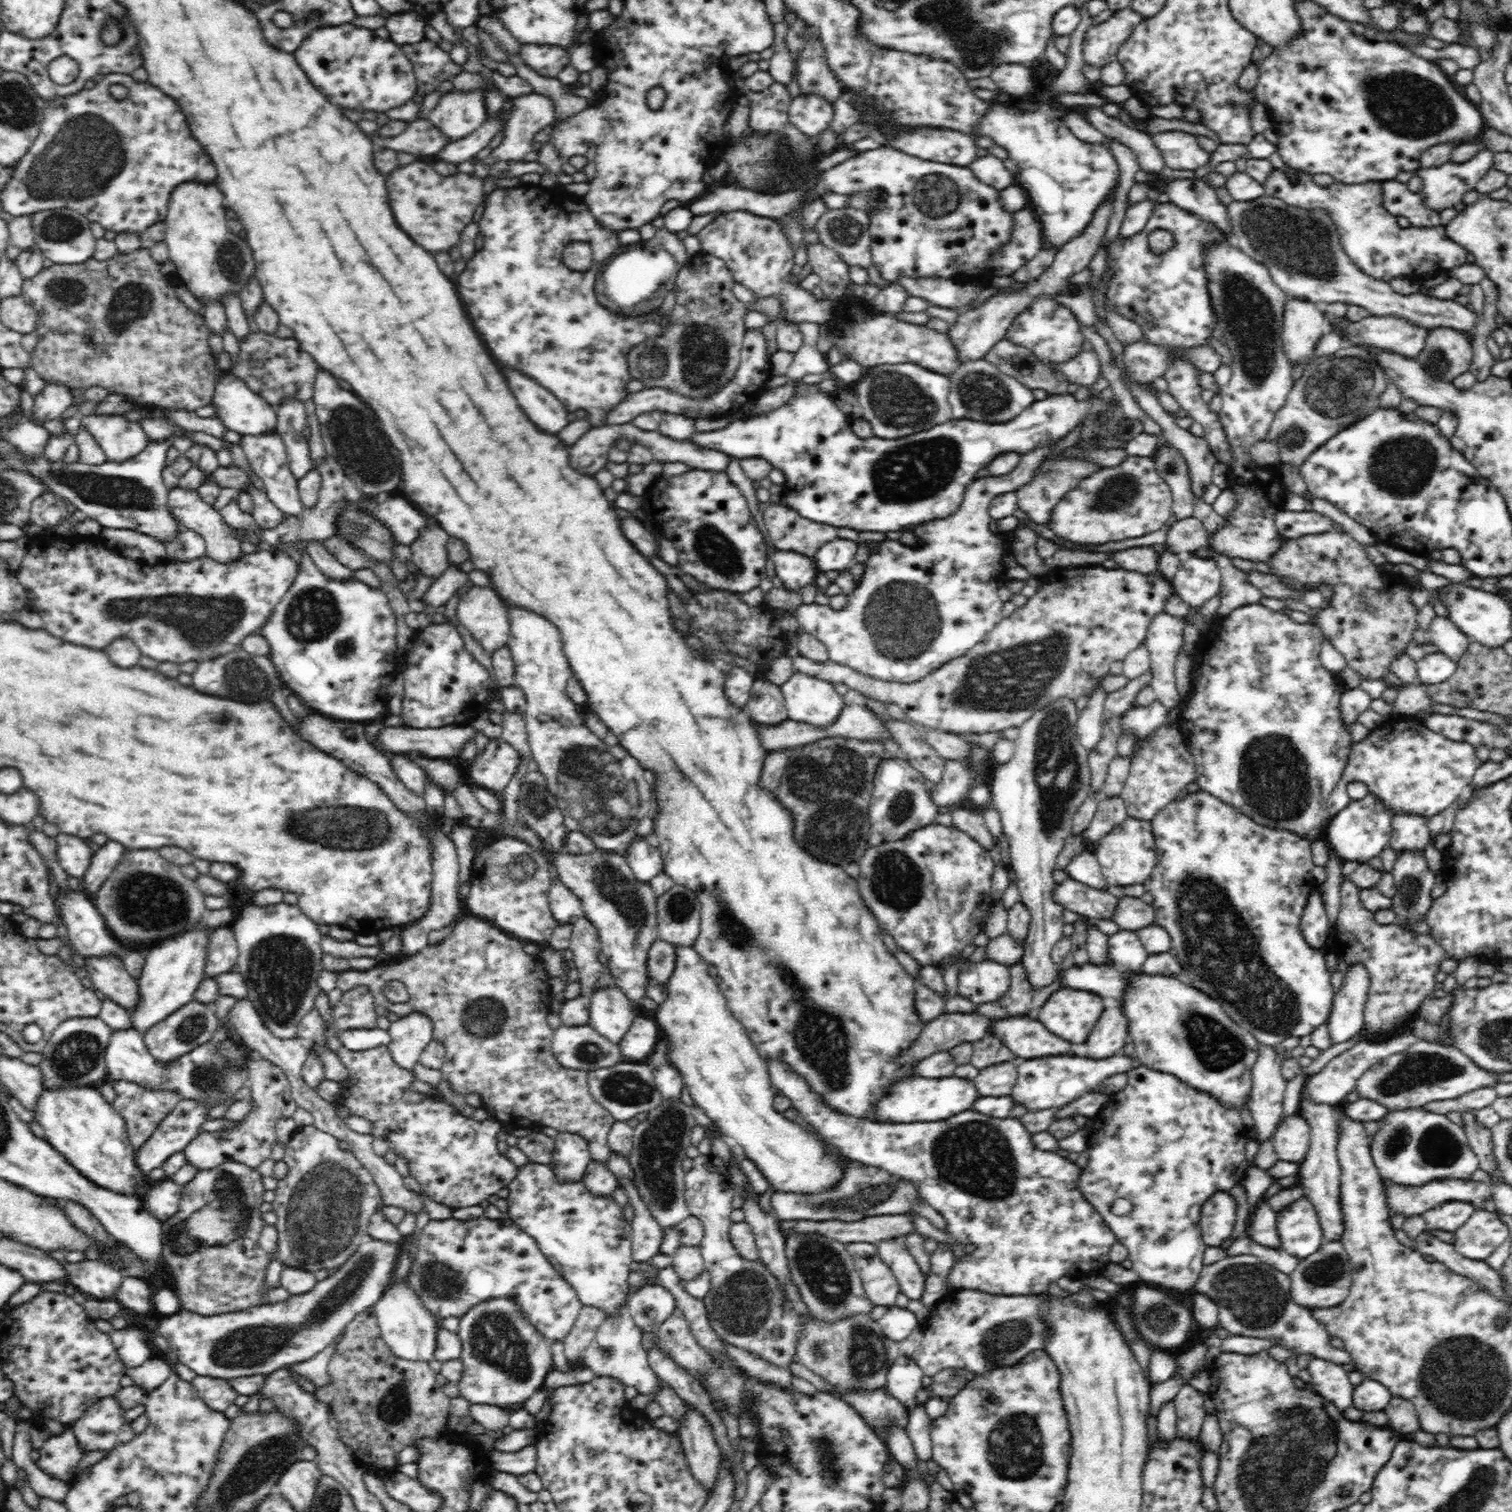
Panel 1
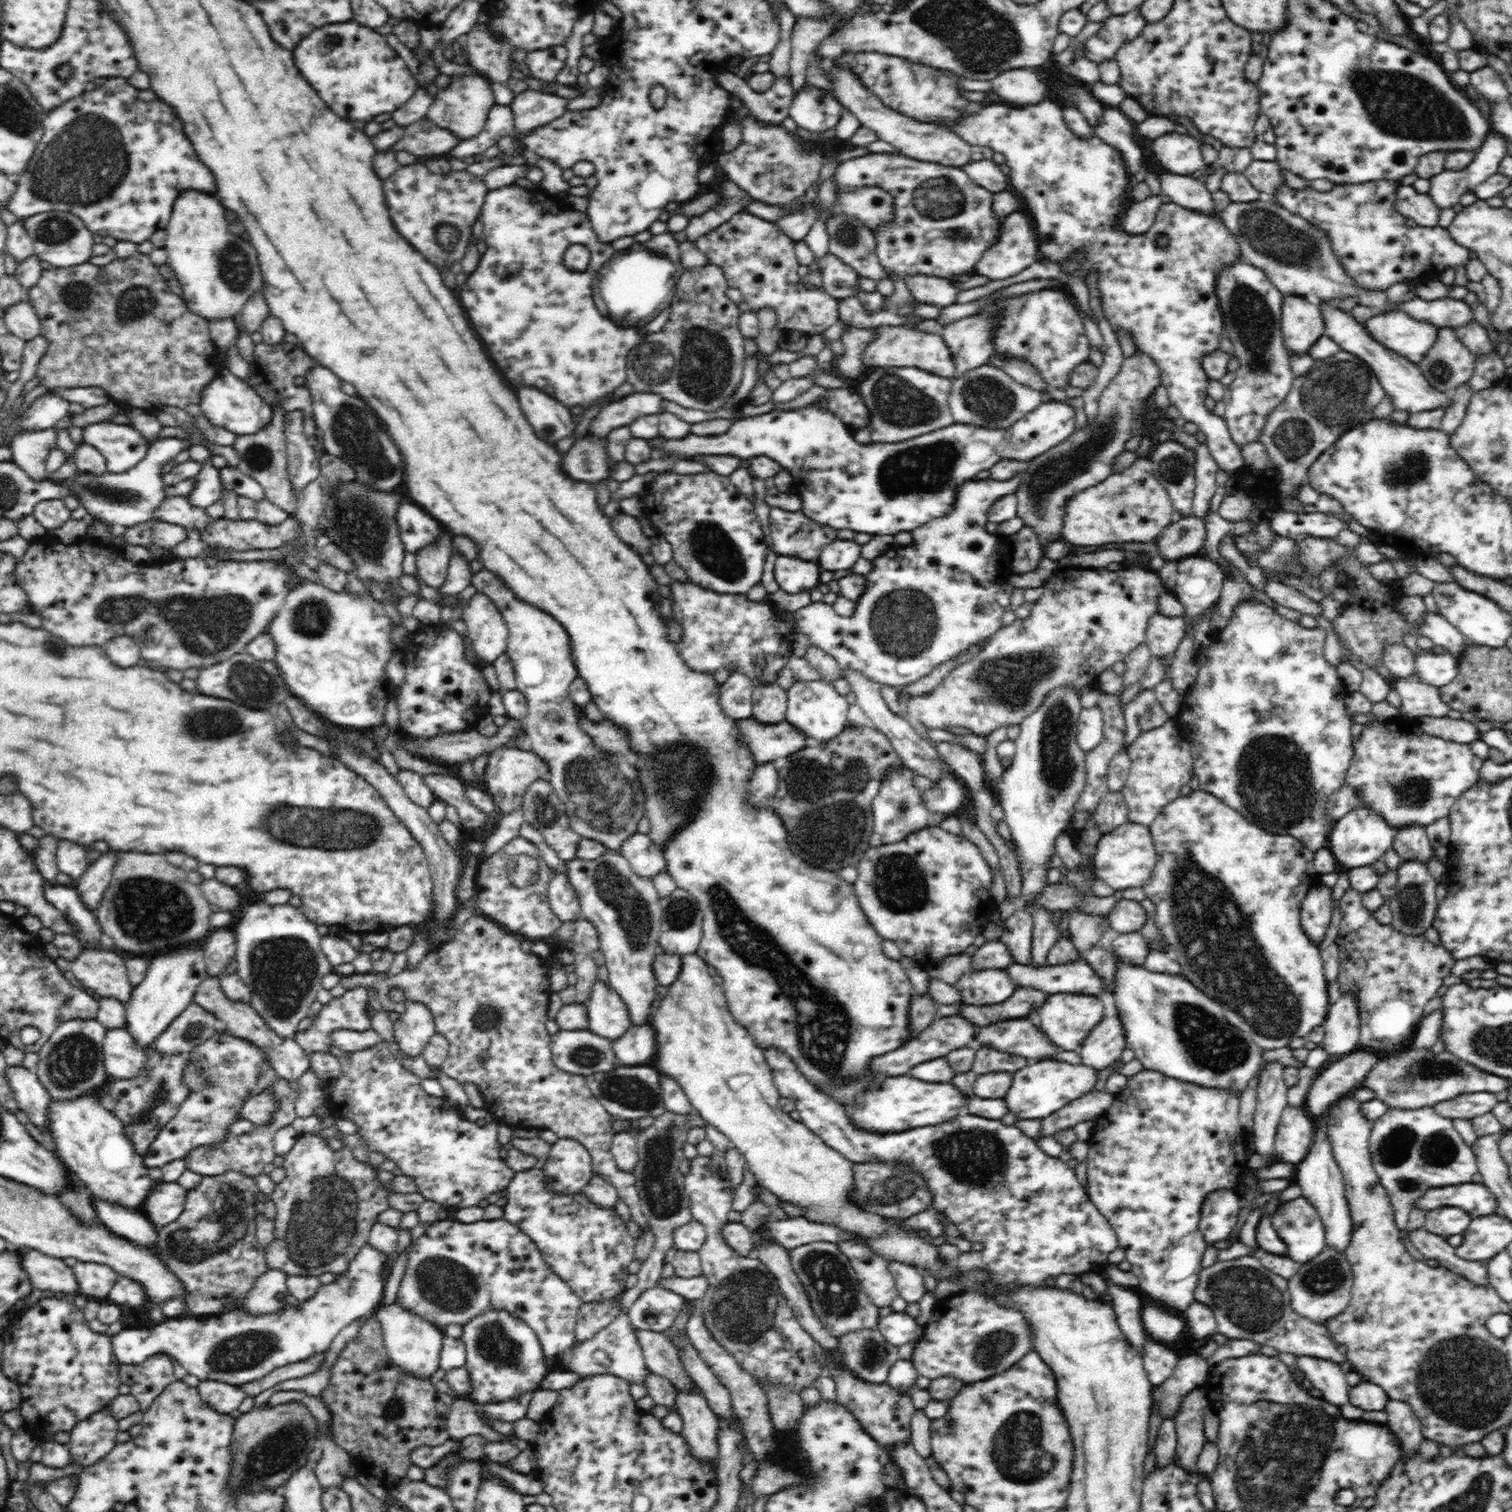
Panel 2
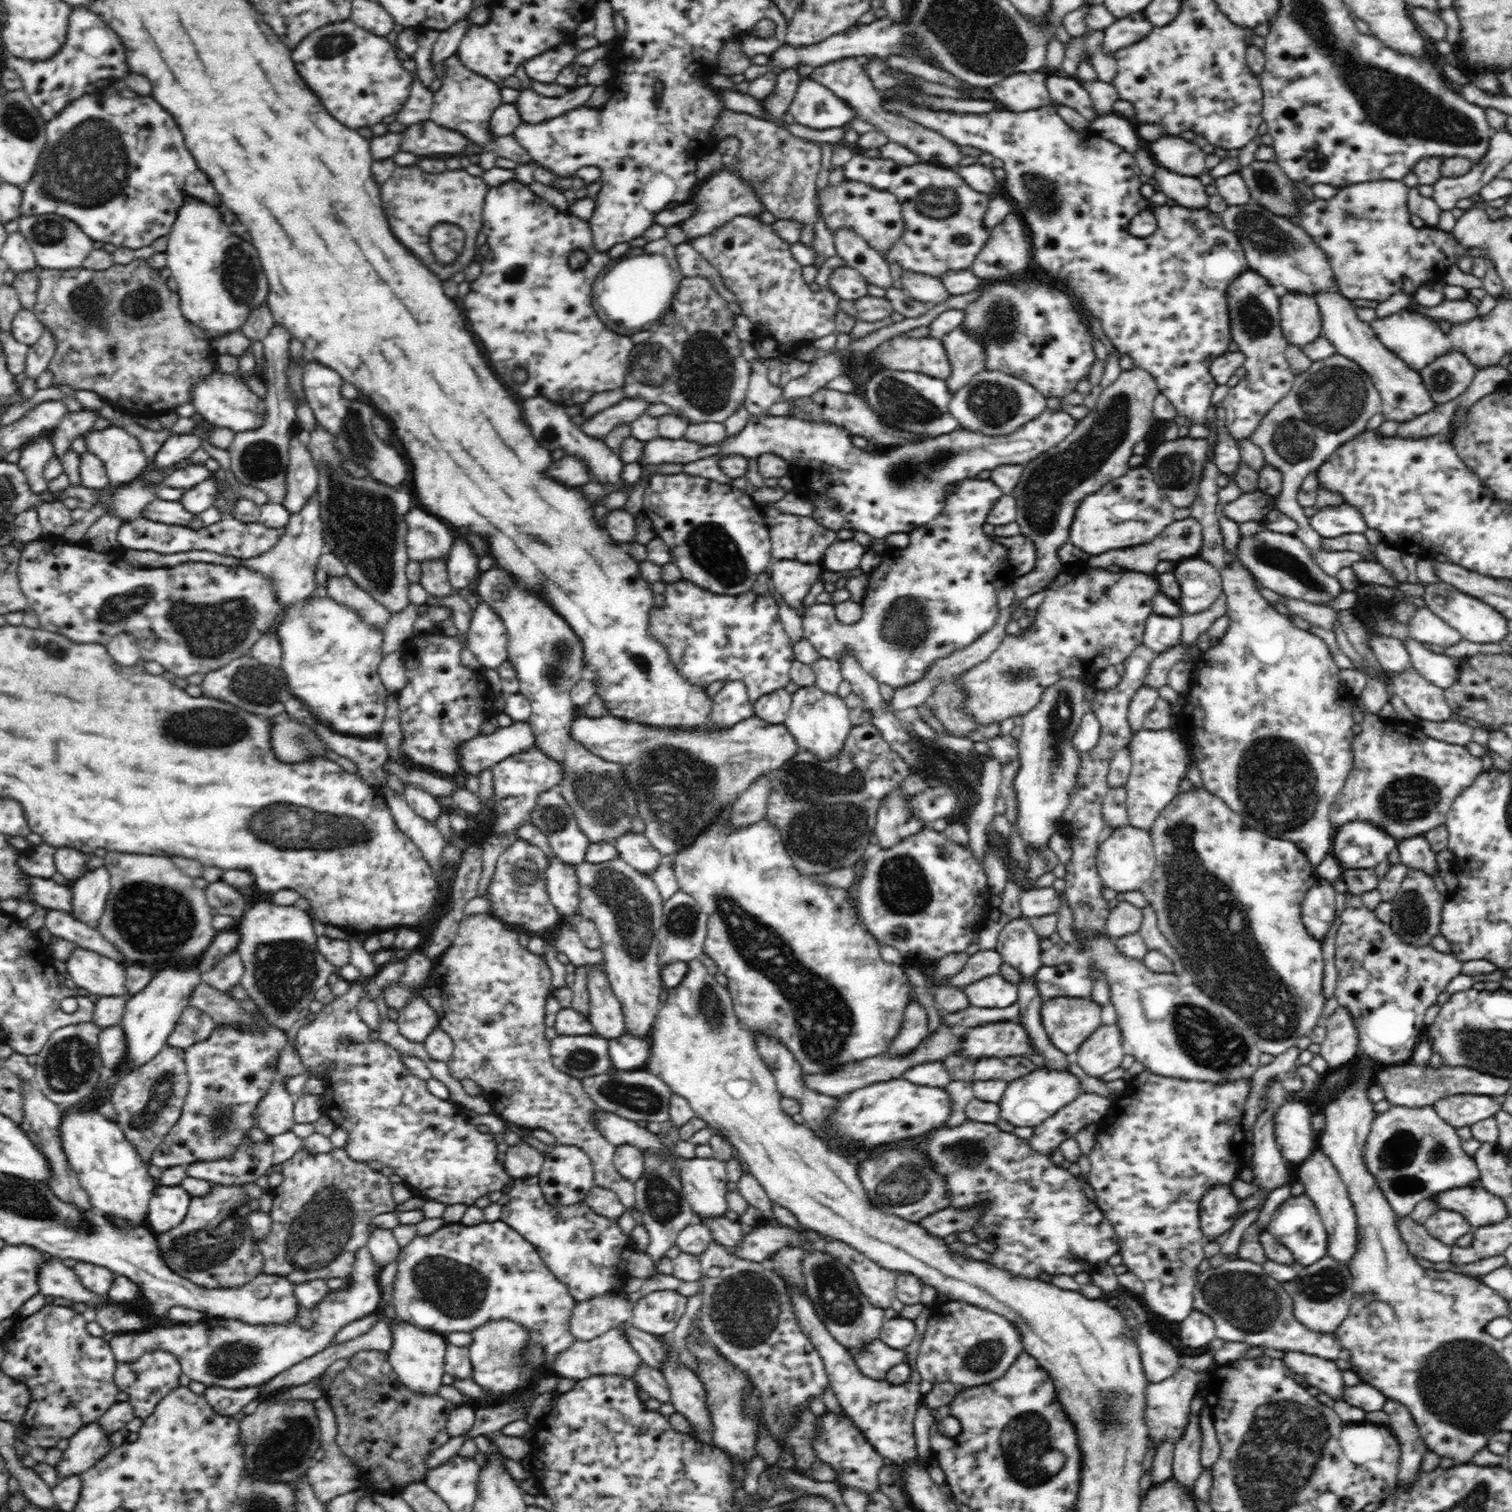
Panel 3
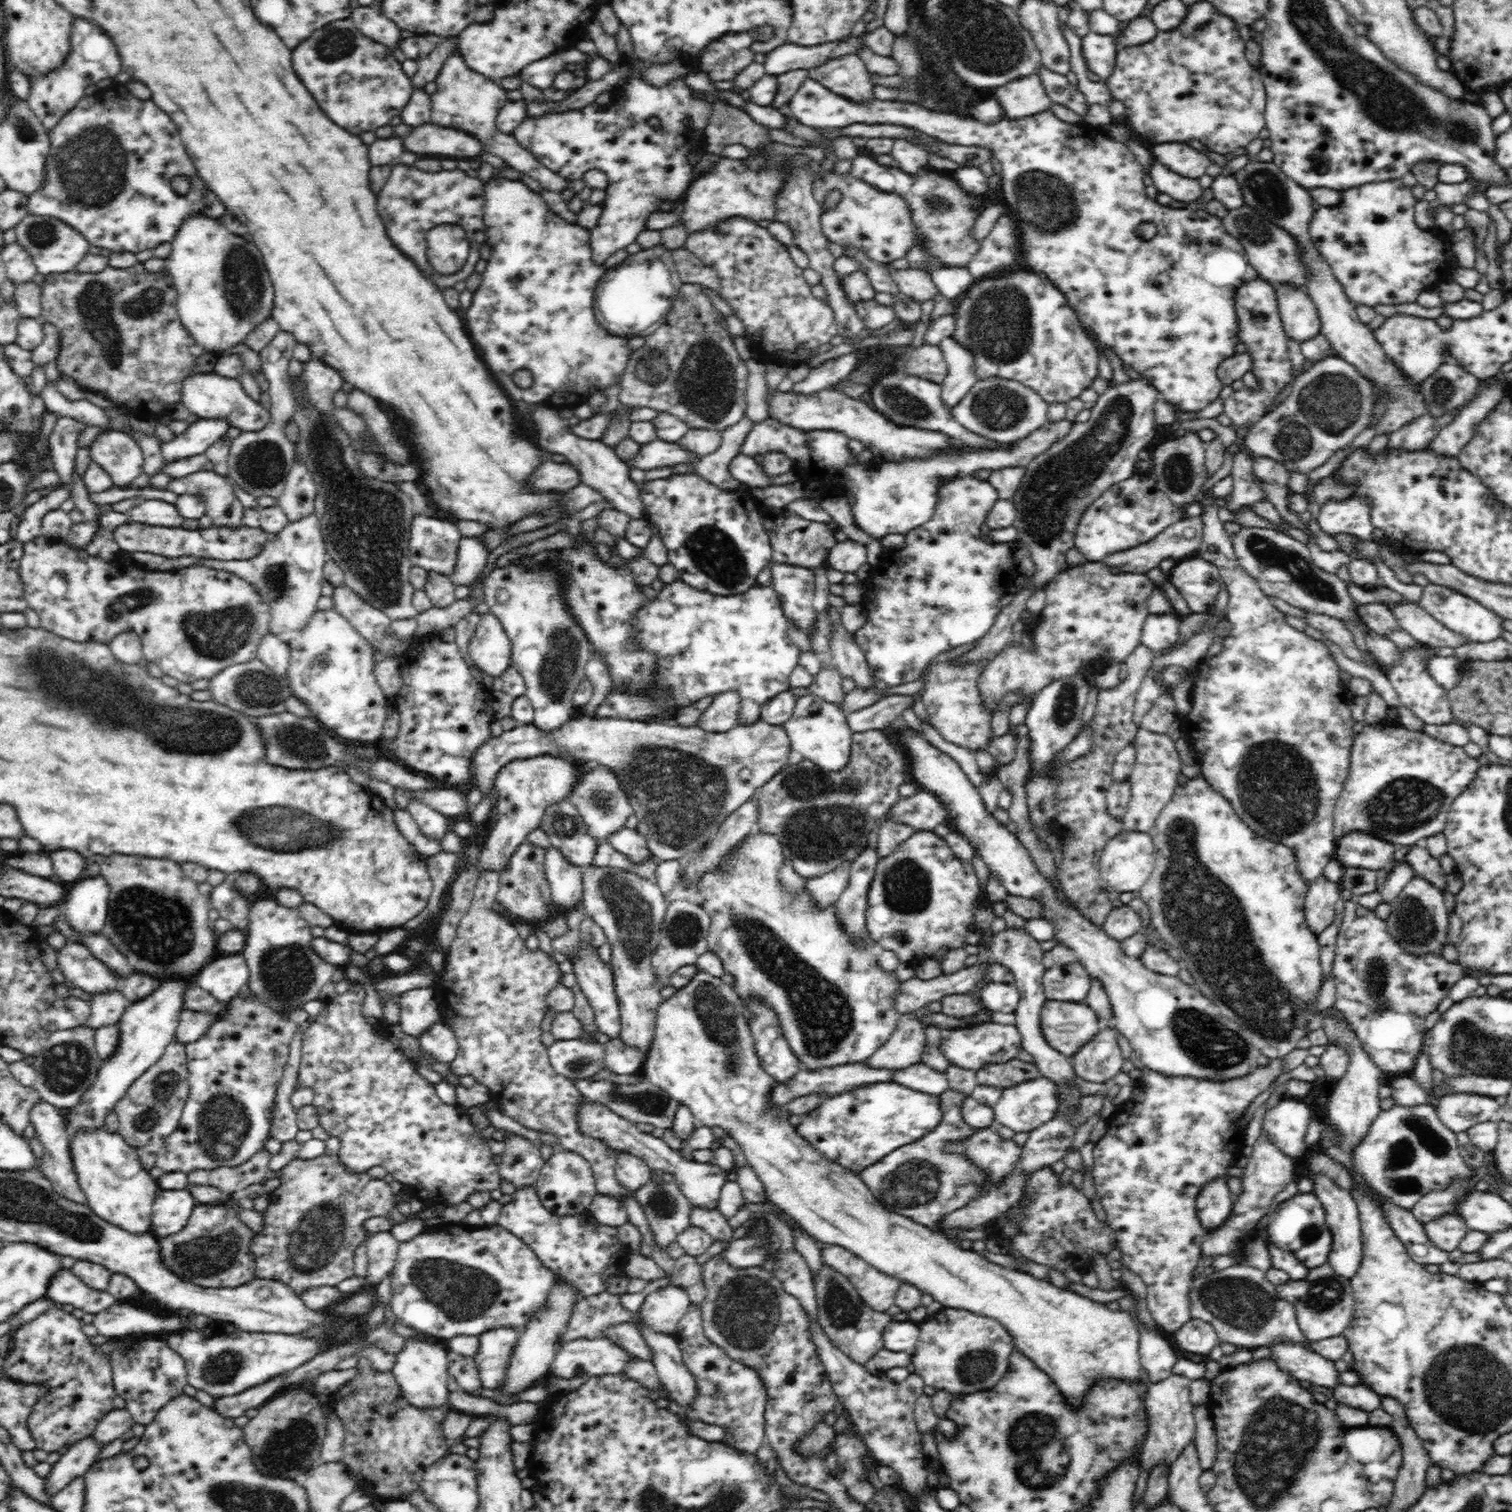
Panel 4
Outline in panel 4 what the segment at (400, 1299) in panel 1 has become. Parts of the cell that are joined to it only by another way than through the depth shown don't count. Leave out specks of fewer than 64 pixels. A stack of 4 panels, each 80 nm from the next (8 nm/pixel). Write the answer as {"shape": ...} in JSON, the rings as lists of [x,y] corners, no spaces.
{"shape":[[[408,1340],[406,1346],[399,1348],[396,1354],[393,1373],[398,1381],[402,1394],[406,1400],[418,1407],[443,1406],[448,1404],[448,1354],[449,1350],[444,1350],[436,1342],[418,1342],[418,1340]]]}

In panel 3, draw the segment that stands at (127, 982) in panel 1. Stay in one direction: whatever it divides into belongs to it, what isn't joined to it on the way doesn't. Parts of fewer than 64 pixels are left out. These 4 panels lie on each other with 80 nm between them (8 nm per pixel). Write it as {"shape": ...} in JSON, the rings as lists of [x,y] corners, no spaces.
{"shape":[[[78,946],[65,963],[66,975],[76,988],[98,996],[128,997],[126,963]]]}

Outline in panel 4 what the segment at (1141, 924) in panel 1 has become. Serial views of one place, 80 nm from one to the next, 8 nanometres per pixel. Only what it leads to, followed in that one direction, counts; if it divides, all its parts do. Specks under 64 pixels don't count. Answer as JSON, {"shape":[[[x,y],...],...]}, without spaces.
{"shape":[[[1129,904],[1114,907],[1102,927],[1109,937],[1119,942],[1142,930],[1140,915]]]}

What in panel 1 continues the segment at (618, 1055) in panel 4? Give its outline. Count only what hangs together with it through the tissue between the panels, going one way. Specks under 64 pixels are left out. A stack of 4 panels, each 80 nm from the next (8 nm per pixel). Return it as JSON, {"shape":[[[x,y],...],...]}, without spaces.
{"shape":[[[636,1016],[625,1037],[617,1044],[623,1062],[644,1062],[652,1054],[659,1038],[660,1030],[654,1017]]]}

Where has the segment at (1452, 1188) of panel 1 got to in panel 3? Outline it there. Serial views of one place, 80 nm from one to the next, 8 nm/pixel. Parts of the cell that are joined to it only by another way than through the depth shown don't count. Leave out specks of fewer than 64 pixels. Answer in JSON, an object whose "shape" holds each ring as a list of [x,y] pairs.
{"shape":[[[1470,1185],[1440,1191],[1432,1195],[1432,1203],[1441,1209],[1462,1214],[1472,1227],[1494,1224],[1509,1218],[1506,1204],[1498,1196],[1484,1188],[1474,1188]]]}

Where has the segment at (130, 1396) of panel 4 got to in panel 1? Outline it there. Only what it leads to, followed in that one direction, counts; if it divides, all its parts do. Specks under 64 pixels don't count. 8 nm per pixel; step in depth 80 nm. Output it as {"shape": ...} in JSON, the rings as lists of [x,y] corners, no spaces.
{"shape":[[[152,1356],[146,1362],[137,1367],[126,1367],[125,1374],[132,1378],[134,1386],[141,1388],[145,1394],[155,1387],[160,1386],[162,1382],[166,1382],[166,1378],[170,1378],[173,1374],[171,1364],[162,1358],[162,1356]]]}

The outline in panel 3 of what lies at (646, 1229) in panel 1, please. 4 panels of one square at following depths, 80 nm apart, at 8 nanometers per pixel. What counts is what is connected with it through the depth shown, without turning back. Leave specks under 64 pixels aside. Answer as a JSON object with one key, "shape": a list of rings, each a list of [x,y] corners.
{"shape":[[[492,912],[466,915],[460,921],[452,946],[444,952],[444,972],[448,972],[448,984],[442,982],[438,968],[415,988],[394,986],[384,995],[390,1009],[399,1011],[414,996],[428,1001],[435,1016],[440,1020],[440,1029],[454,1041],[454,1050],[447,1060],[450,1074],[456,1080],[470,1078],[481,1087],[482,1095],[492,1110],[502,1120],[515,1123],[525,1129],[546,1130],[553,1134],[556,1144],[581,1148],[593,1164],[594,1185],[617,1194],[627,1210],[636,1210],[635,1184],[622,1178],[614,1162],[614,1148],[608,1138],[598,1129],[596,1116],[602,1112],[597,1103],[586,1094],[581,1079],[572,1078],[558,1070],[552,1061],[550,1041],[546,1039],[545,1006],[554,992],[552,974],[543,955],[534,954],[520,944],[519,933],[512,926],[502,923]]]}

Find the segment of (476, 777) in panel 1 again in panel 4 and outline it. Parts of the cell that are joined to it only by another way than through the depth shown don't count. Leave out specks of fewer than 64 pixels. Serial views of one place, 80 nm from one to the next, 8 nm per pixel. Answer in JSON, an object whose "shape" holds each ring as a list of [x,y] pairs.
{"shape":[[[538,755],[535,758],[514,760],[506,764],[494,780],[498,820],[486,840],[486,846],[481,850],[477,871],[502,872],[508,866],[512,854],[527,842],[526,836],[536,829],[541,829],[540,822],[542,816],[546,814],[546,808],[556,802],[567,800],[578,783],[578,778],[579,770],[574,763],[550,755]]]}

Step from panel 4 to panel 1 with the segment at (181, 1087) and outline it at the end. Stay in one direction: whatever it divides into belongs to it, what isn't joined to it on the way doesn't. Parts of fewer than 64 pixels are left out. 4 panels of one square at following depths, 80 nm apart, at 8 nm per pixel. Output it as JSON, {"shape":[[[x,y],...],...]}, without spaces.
{"shape":[[[115,1081],[113,1089],[116,1091],[113,1107],[122,1115],[127,1128],[127,1135],[133,1147],[140,1147],[151,1134],[154,1134],[158,1124],[176,1108],[178,1102],[182,1101],[182,1096],[167,1090],[146,1088],[135,1082]]]}

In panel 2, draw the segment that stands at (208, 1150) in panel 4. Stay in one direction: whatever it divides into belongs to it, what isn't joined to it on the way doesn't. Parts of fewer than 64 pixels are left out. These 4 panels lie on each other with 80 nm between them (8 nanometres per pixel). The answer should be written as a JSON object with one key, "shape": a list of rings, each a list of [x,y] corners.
{"shape":[[[218,1030],[202,1044],[195,1046],[185,1055],[189,1062],[196,1062],[197,1066],[204,1067],[209,1077],[209,1085],[190,1092],[186,1100],[178,1106],[174,1118],[162,1126],[154,1142],[150,1143],[146,1154],[143,1155],[143,1164],[146,1168],[160,1168],[172,1160],[186,1158],[188,1152],[200,1146],[222,1144],[230,1134],[226,1131],[228,1124],[240,1120],[240,1110],[248,1100],[250,1088],[258,1082],[269,1064],[266,1053],[250,1043],[249,1040],[230,1035],[228,1032]]]}

